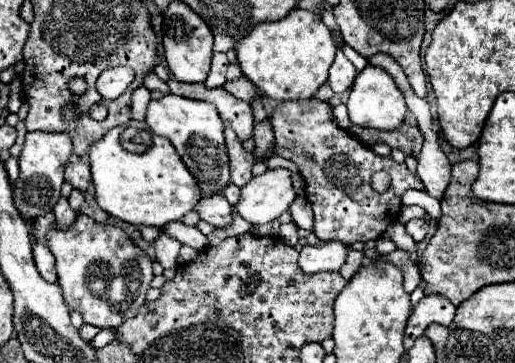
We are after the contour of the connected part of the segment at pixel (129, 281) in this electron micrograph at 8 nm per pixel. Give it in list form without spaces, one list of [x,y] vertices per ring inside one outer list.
[[[77,213],[71,227],[51,227],[47,231],[47,245],[55,255],[57,283],[63,289],[63,299],[71,311],[81,313],[85,323],[99,329],[119,327],[139,313],[145,303],[145,293],[151,287],[153,261],[123,229],[95,223],[85,213]]]

